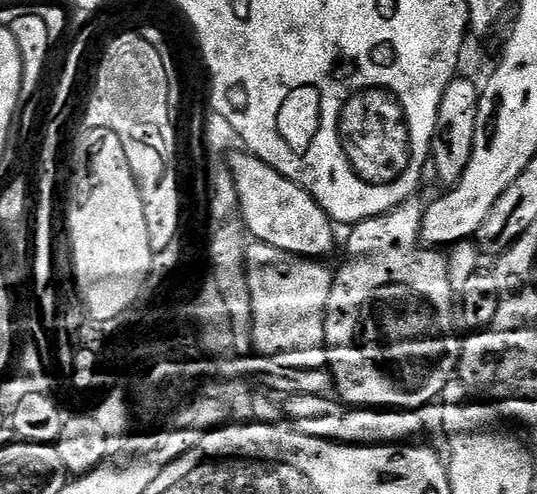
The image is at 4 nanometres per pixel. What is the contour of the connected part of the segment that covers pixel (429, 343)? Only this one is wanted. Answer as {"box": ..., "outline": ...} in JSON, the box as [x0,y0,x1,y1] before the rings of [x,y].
{"box":[324,200,461,411],"outline":[[[409,200],[400,206],[396,206],[390,212],[380,216],[374,216],[370,220],[362,220],[351,227],[348,234],[348,255],[340,266],[340,271],[335,271],[332,287],[330,288],[330,300],[326,304],[326,316],[324,317],[324,344],[328,351],[327,369],[332,371],[332,380],[335,393],[339,401],[349,406],[362,406],[365,408],[387,408],[389,410],[419,411],[419,406],[427,402],[434,403],[441,397],[447,382],[454,378],[460,361],[461,335],[456,335],[456,322],[452,319],[454,314],[454,295],[450,288],[450,272],[448,271],[447,257],[439,249],[429,248],[422,244],[420,237],[420,225],[424,219],[424,206]]]}

